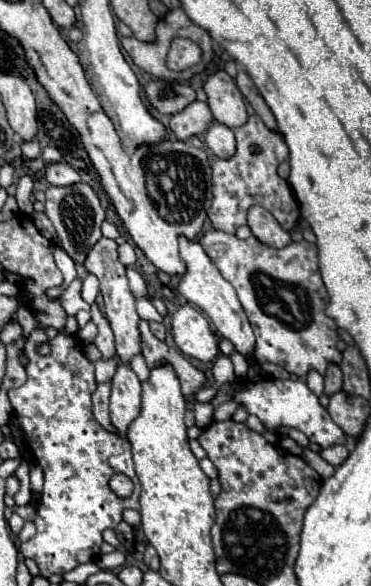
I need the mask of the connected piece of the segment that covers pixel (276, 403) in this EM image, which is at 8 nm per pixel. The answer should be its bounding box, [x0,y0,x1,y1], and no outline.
[234,378,346,448]

